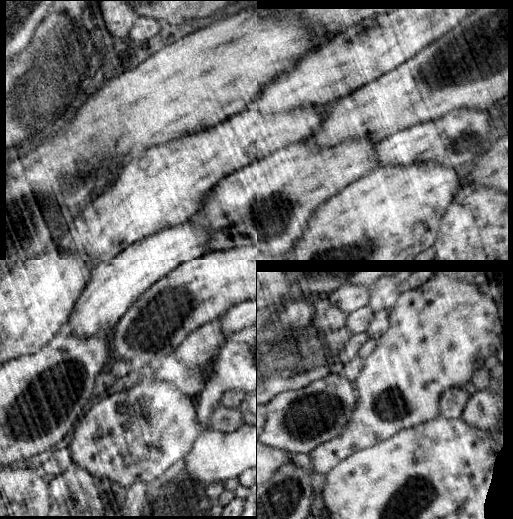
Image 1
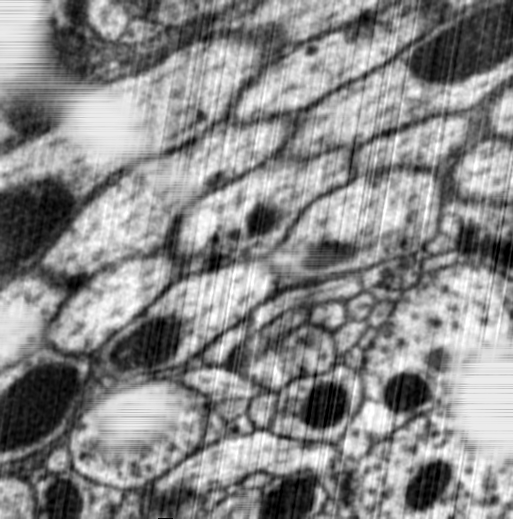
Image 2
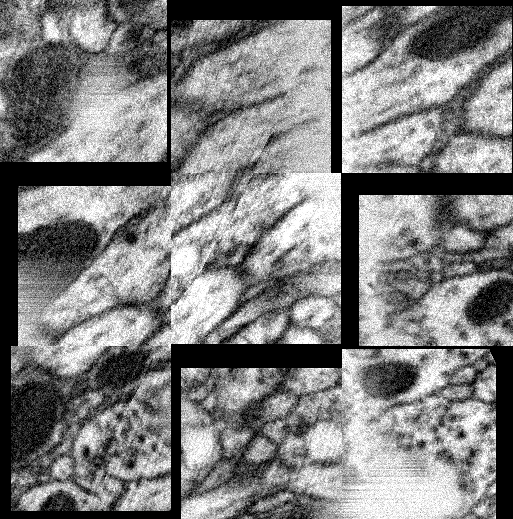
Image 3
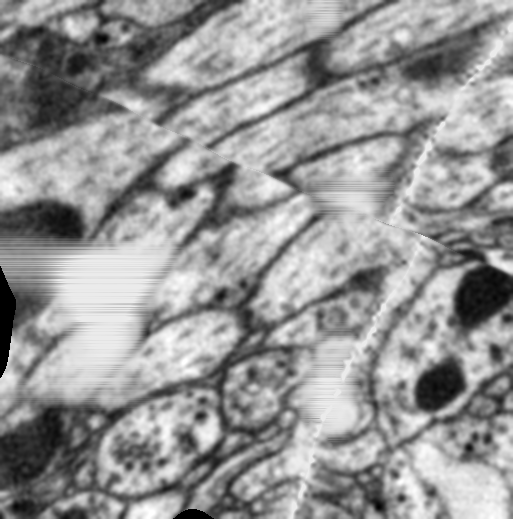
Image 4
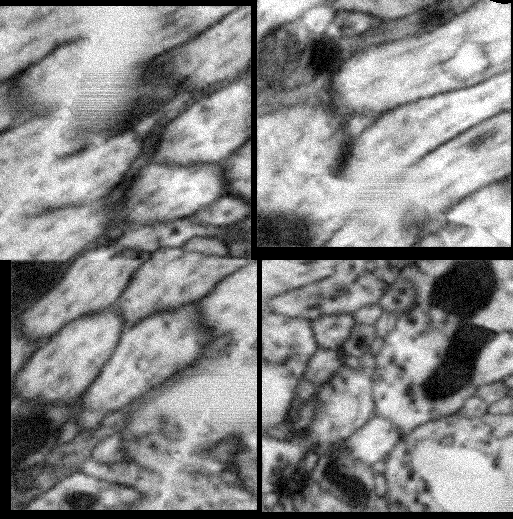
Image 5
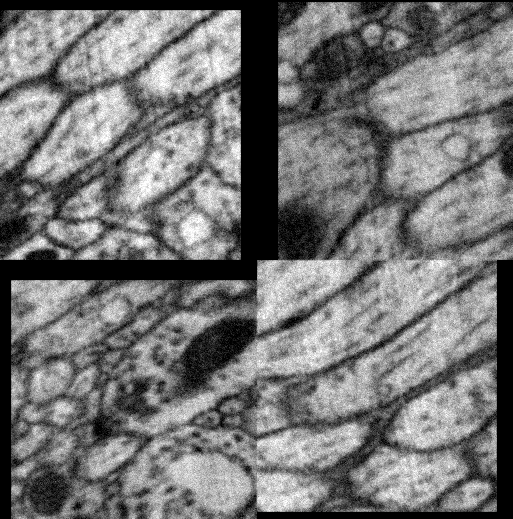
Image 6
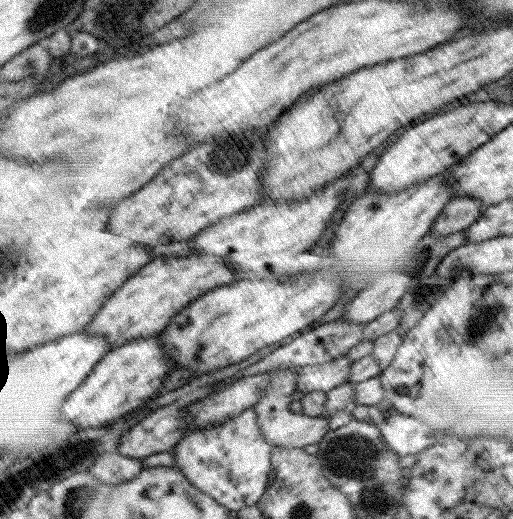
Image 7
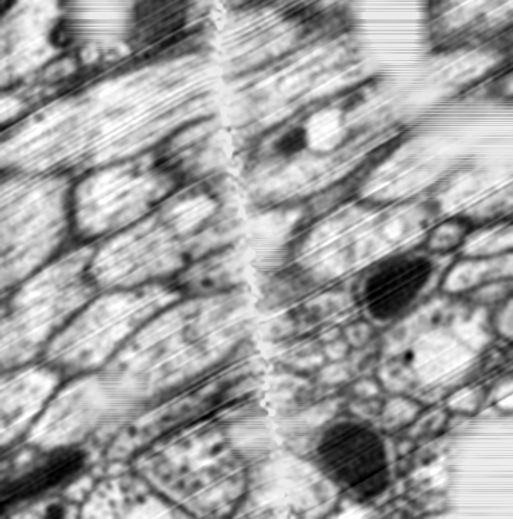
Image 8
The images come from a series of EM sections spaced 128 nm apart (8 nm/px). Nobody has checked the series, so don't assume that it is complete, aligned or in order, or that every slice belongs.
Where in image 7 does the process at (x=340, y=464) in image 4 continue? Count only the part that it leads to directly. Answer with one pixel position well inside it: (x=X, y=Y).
(x=405, y=435)

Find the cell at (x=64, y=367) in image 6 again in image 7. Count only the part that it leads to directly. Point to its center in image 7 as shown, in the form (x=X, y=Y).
(x=324, y=378)

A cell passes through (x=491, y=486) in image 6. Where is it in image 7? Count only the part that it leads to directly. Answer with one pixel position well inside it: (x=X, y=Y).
(x=458, y=216)

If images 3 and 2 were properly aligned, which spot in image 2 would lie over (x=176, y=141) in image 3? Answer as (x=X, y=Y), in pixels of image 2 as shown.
(x=192, y=98)

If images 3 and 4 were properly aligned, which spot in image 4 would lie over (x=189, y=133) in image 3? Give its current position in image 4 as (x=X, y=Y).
(x=192, y=94)

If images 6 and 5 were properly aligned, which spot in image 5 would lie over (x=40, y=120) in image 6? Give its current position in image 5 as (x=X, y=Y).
(x=88, y=361)

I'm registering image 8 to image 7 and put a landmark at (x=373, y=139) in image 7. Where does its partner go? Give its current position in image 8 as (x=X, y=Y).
(x=384, y=140)

